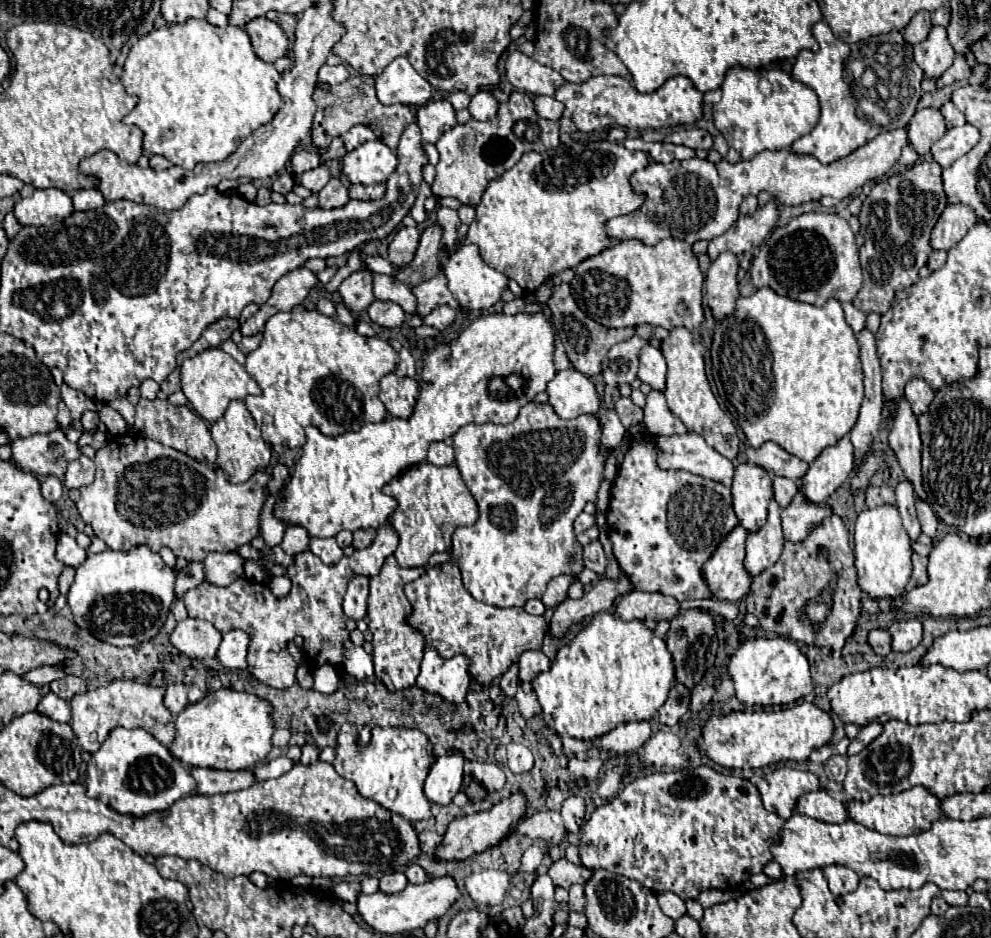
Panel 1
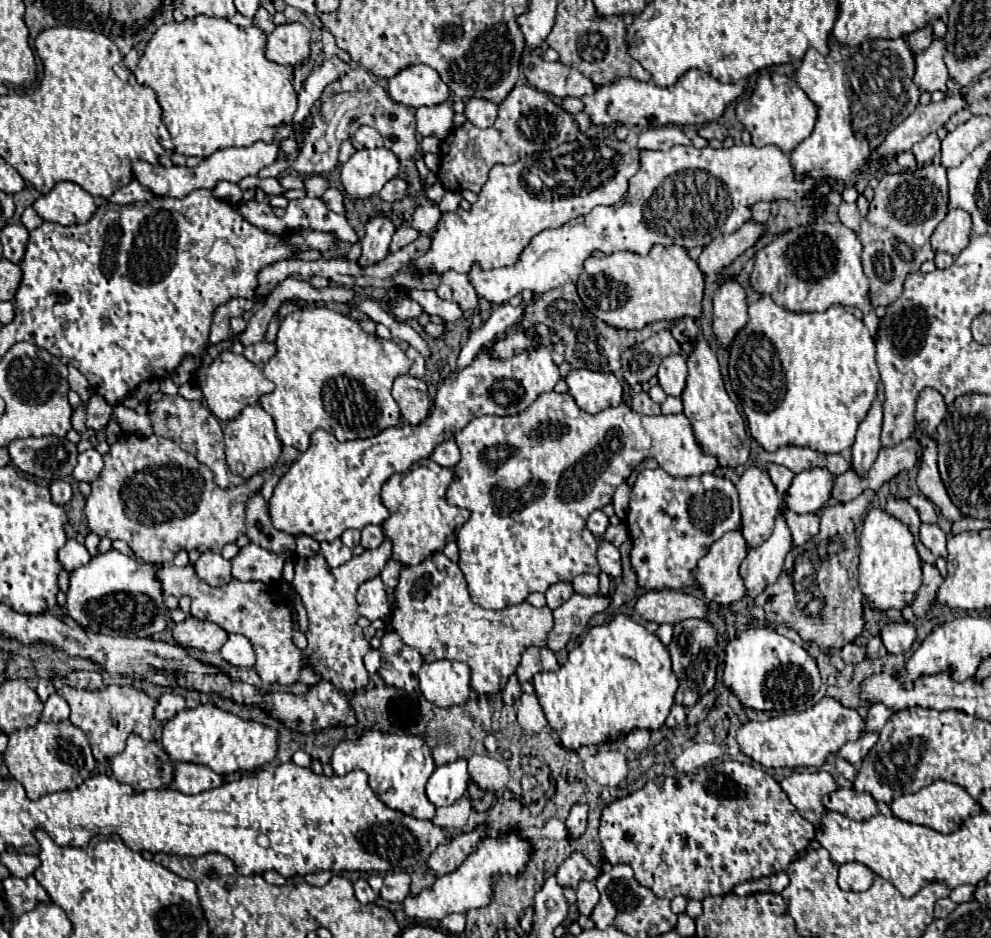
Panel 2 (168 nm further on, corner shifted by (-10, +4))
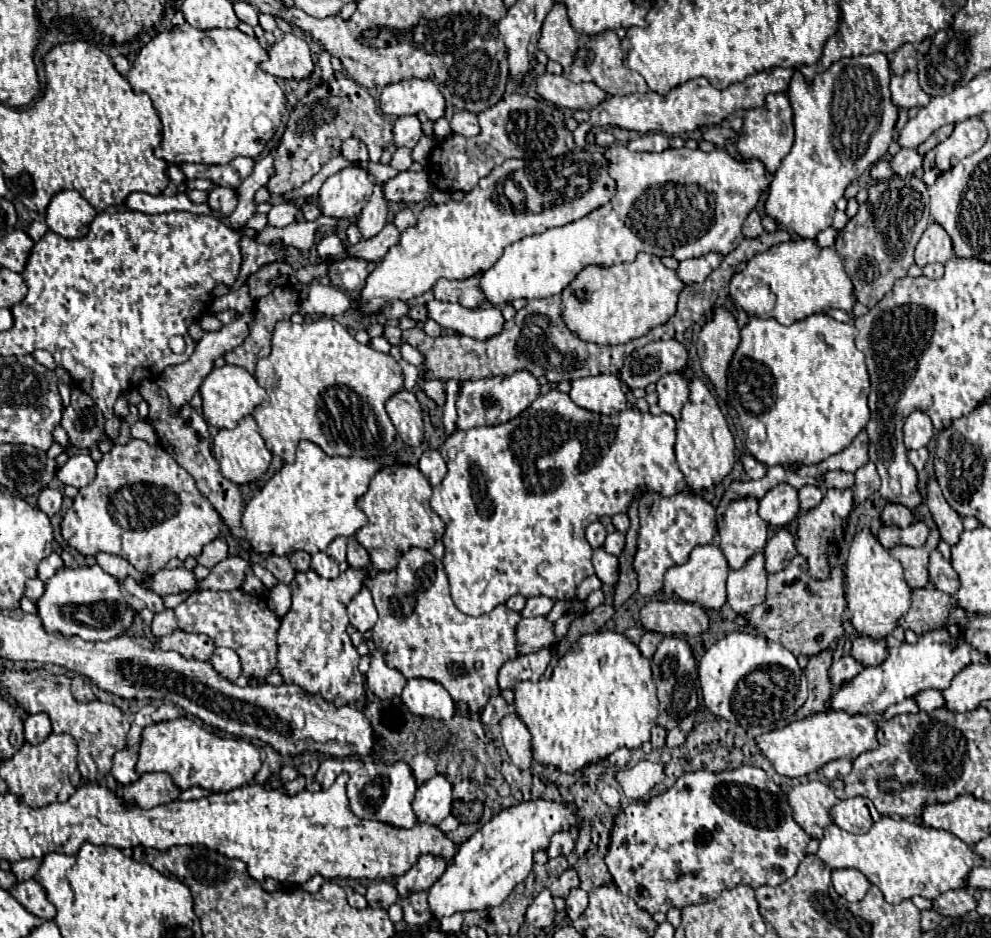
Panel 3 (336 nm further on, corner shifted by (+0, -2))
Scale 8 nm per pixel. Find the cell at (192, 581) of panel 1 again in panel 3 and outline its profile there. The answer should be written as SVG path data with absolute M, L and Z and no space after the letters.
M155 614L151 622L151 634L159 640L165 634L171 634L177 630L177 618L175 614Z

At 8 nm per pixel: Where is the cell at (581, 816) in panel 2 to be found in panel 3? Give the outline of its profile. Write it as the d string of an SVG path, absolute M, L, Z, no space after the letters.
M557 832L551 838L551 846L547 848L547 856L549 858L557 858L557 856L567 856L573 850L573 838L569 832Z

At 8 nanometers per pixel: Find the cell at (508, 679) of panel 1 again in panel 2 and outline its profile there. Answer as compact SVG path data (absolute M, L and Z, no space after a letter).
M513 674L513 676L509 676L509 682L503 690L503 702L505 704L515 704L519 700L519 696L521 696L521 684L519 684L517 676Z

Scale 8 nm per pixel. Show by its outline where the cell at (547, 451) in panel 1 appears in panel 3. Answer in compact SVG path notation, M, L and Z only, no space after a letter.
M551 388L547 394L539 396L527 410L523 410L517 418L505 422L505 424L495 424L495 426L481 426L481 428L469 428L469 430L457 430L451 434L445 444L441 446L441 456L445 458L447 464L447 476L439 484L439 488L433 488L433 496L429 500L433 512L445 522L445 534L443 534L443 544L445 544L445 556L443 564L447 566L447 578L453 594L455 606L469 616L481 616L491 612L495 606L505 604L509 596L521 594L525 598L529 596L547 596L553 600L563 600L571 602L571 608L567 610L569 614L585 614L585 600L579 600L575 590L577 586L587 578L593 576L593 548L587 546L585 538L585 526L593 524L601 516L613 516L613 514L625 514L629 510L629 504L635 496L637 488L647 488L647 492L657 492L661 496L673 496L677 492L685 490L685 480L683 474L677 468L675 460L675 420L669 414L653 416L649 412L639 412L639 410L623 410L619 414L603 416L603 414L593 414L591 410L581 410L579 406L573 406L573 400L565 394L559 392L557 388Z

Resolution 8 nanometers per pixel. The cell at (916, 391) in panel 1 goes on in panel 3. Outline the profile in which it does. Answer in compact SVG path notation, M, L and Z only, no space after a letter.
M913 412L913 414L909 414L909 418L905 420L905 426L903 426L903 442L905 442L907 450L919 450L919 448L927 446L933 432L935 430L933 430L929 416L925 412Z

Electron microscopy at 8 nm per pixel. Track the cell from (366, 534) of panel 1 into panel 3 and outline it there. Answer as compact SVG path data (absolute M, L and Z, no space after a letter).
M349 538L347 564L349 564L351 568L355 568L355 570L361 570L361 568L369 568L369 566L371 566L371 560L369 560L367 550L365 550L355 538Z

